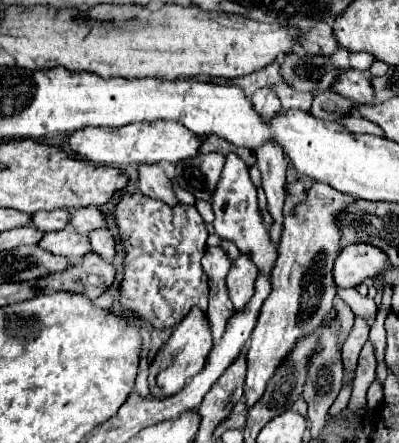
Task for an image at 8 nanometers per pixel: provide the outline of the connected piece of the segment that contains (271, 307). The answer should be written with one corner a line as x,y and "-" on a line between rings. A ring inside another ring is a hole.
322,182
312,184
312,188
308,190
306,202
298,204
294,208
292,216
286,216
284,220
284,230
282,230
282,240
278,244
278,258
276,258
276,266
272,270
272,292
270,296
264,300
258,324
250,336
250,348
248,348
248,376
246,376
246,406
252,408
254,402
258,402
266,390
266,382
270,378
270,374
274,374
274,370
278,368
278,362
282,362
282,354
286,354
286,350
294,348
294,342
298,342
302,336
314,332
326,318
326,314
332,310
332,302
336,296
334,290
334,280
332,280
332,266
334,266
334,258
338,254
338,230
334,230
334,214
346,204
346,202
354,202
354,198
346,196
346,194
338,194
334,188
324,186

